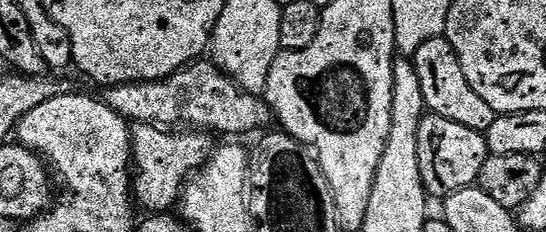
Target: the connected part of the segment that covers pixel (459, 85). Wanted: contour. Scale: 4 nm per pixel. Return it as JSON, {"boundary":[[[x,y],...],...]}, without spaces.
{"boundary":[[[441,36],[426,40],[426,44],[422,44],[422,48],[411,55],[410,61],[418,72],[418,84],[422,84],[425,107],[431,113],[481,132],[487,132],[490,124],[494,124],[497,114],[492,111],[490,104],[486,104],[486,100],[482,100],[482,96],[478,96],[478,92],[474,92],[474,88],[470,88],[470,84],[466,84],[466,76],[462,76],[458,56],[454,56],[454,48],[450,48],[447,38]]]}

